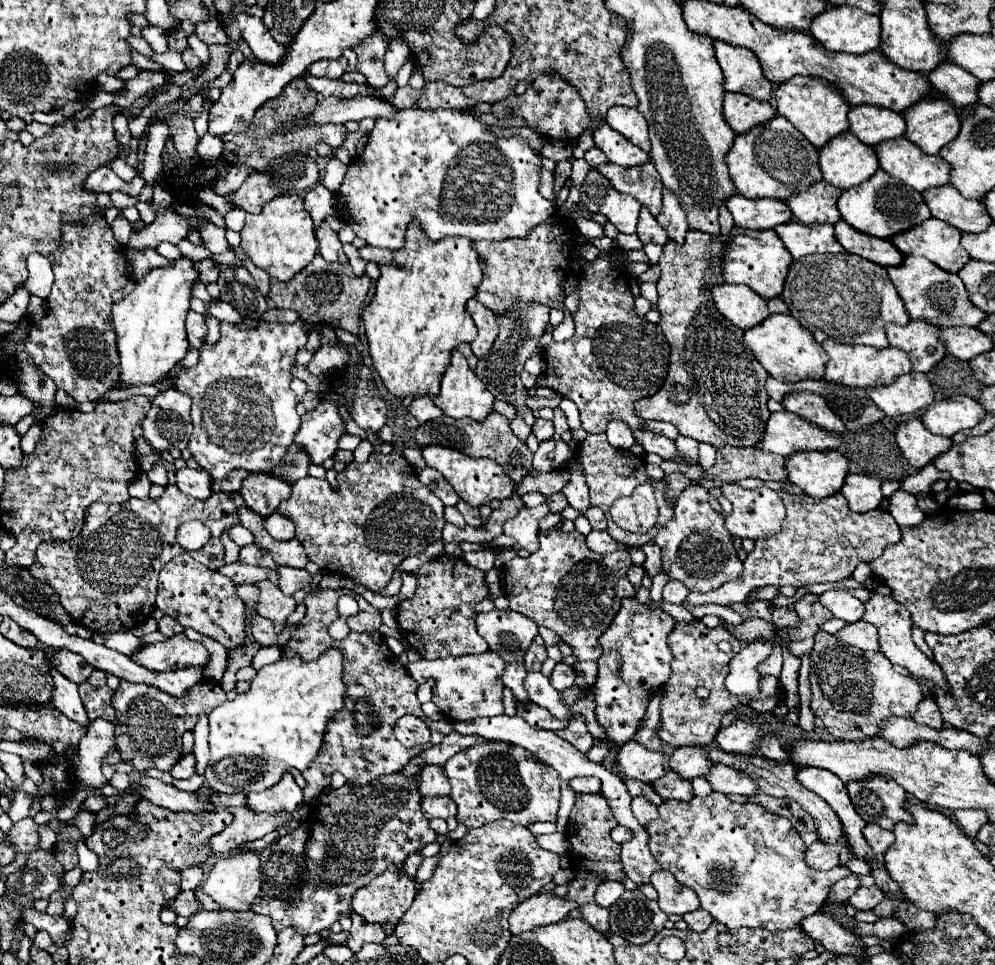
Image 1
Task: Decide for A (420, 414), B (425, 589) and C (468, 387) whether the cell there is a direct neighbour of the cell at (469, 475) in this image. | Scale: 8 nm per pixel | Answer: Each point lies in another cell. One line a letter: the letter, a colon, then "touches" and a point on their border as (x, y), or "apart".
A: apart
B: apart
C: apart

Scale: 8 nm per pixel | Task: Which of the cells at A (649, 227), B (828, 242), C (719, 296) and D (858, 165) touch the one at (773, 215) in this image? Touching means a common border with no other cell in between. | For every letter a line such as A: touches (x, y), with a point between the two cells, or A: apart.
A: apart
B: touches (783, 223)
C: apart
D: apart

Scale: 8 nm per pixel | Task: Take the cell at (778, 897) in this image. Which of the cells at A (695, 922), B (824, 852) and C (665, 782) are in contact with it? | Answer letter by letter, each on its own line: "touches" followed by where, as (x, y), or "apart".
A: touches (707, 911)
B: touches (814, 867)
C: touches (679, 800)

